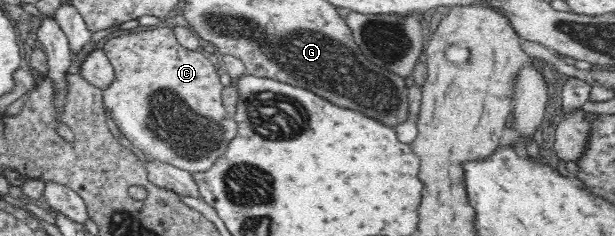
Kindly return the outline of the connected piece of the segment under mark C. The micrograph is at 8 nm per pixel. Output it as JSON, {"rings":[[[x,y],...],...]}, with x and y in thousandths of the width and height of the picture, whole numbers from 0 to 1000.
{"rings":[[[272,114],[184,161],[166,212],[189,309],[184,356],[167,381],[167,449],[200,581],[224,623],[237,678],[265,682],[309,733],[341,716],[387,568],[379,492],[363,449],[363,356],[341,246],[327,208],[301,203]]]}

